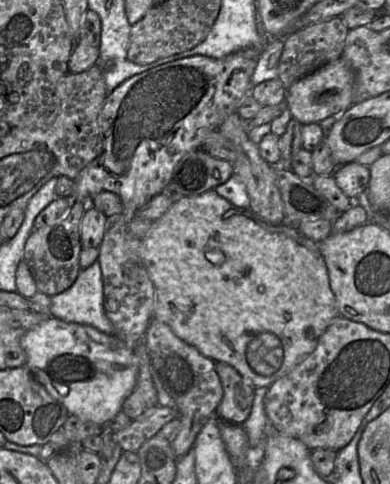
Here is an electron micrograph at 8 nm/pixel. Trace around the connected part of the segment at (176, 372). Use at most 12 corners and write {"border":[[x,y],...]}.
{"border":[[151,319],[152,368],[178,411],[180,459],[215,416],[215,361]]}

